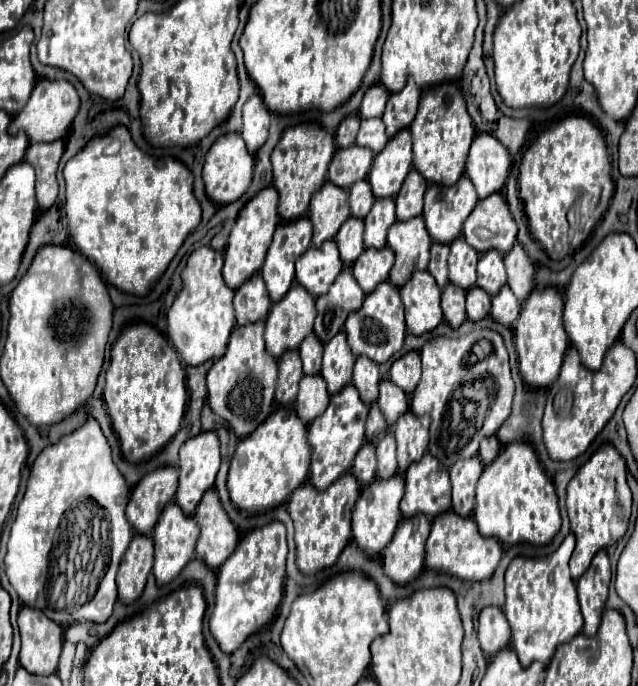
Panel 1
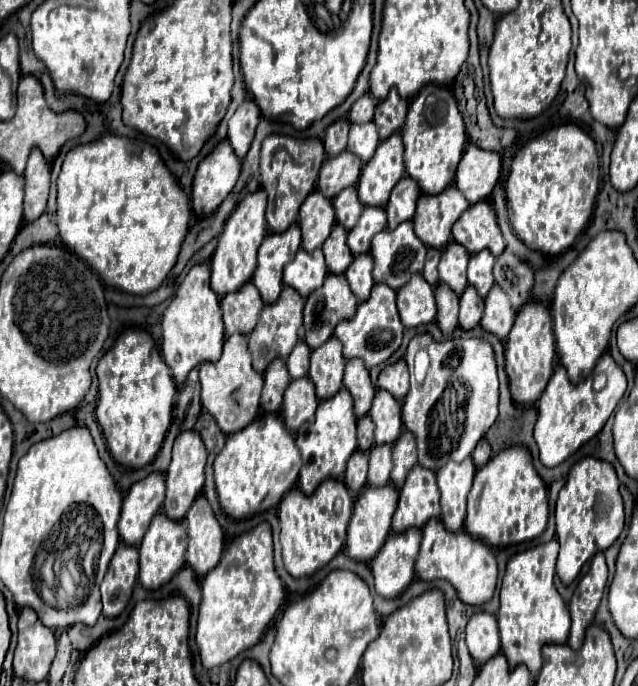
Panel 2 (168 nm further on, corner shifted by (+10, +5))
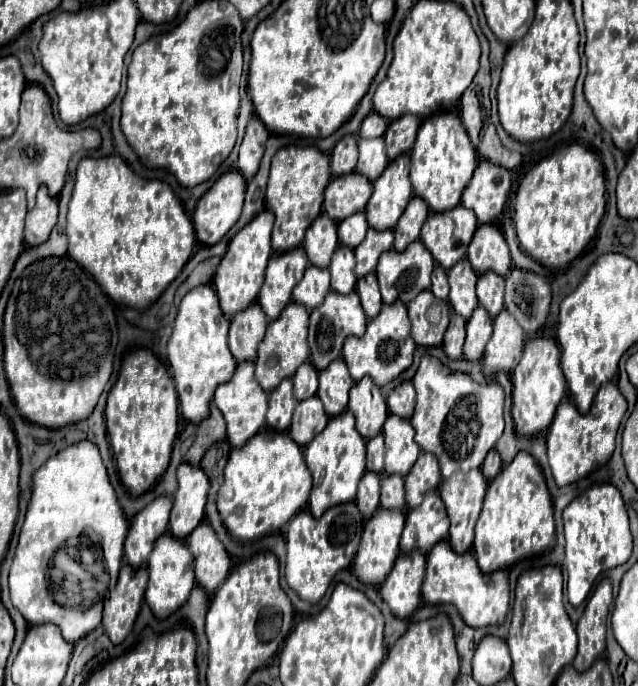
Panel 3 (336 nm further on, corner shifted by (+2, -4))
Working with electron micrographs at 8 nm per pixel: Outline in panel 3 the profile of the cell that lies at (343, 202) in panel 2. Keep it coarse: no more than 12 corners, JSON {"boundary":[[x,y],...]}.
{"boundary":[[363,211],[337,225],[339,243],[355,249],[369,229]]}

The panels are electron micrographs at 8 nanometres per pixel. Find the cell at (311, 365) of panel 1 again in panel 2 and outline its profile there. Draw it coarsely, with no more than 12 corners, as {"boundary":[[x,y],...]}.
{"boundary":[[305,342],[287,358],[293,380],[307,376],[311,350]]}

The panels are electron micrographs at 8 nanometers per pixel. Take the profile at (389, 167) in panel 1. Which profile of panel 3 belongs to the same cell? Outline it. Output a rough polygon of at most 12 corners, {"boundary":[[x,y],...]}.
{"boundary":[[409,155],[393,159],[365,207],[373,229],[393,229],[411,197]]}

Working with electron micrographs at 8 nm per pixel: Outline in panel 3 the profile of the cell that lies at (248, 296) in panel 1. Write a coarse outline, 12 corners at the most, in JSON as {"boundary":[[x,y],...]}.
{"boundary":[[259,303],[231,317],[229,349],[257,357],[267,315]]}

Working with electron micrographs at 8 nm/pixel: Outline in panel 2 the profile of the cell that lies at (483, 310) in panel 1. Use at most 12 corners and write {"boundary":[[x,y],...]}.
{"boundary":[[471,286],[461,294],[459,328],[475,328],[483,298]]}

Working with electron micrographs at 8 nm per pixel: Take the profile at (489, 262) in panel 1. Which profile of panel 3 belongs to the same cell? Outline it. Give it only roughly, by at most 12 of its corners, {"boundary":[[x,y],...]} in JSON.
{"boundary":[[493,271],[479,275],[479,305],[491,317],[503,309],[505,279]]}

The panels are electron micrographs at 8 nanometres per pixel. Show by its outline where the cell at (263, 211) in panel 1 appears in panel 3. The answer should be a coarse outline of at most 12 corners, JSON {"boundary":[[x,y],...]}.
{"boundary":[[273,213],[231,239],[215,271],[227,317],[257,301],[273,253]]}

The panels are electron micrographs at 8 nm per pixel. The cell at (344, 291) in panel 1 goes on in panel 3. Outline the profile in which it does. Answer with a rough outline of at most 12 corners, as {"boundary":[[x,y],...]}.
{"boundary":[[329,293],[311,311],[311,363],[341,357],[347,335],[363,337],[357,293]]}

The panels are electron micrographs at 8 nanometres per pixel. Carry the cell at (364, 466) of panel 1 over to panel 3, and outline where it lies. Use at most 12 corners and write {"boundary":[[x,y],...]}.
{"boundary":[[367,471],[355,505],[369,519],[379,509],[381,475]]}

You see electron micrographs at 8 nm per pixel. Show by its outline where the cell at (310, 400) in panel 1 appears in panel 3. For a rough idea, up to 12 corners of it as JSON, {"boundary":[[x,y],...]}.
{"boundary":[[317,395],[297,403],[289,437],[307,445],[329,417]]}

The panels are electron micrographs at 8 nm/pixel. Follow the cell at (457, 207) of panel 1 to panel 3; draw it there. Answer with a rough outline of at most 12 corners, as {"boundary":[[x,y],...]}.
{"boundary":[[473,211],[431,213],[421,241],[443,269],[465,257]]}

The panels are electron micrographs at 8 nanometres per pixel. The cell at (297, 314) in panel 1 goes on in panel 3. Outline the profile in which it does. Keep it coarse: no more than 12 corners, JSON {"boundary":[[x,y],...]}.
{"boundary":[[291,301],[261,341],[255,377],[273,391],[309,359],[309,311]]}

